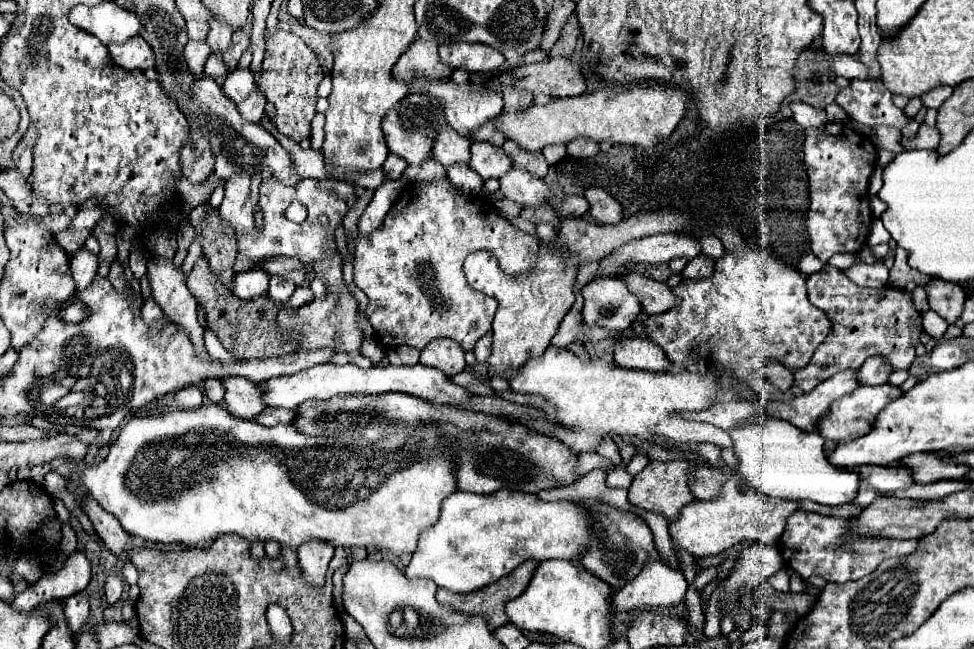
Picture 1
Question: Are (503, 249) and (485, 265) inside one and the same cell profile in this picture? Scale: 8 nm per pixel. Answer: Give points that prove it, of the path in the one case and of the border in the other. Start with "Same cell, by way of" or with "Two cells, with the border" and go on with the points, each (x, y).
Two cells, with the border (483, 293), (471, 288), (467, 282), (463, 266), (469, 254), (485, 251), (490, 255), (494, 255), (501, 270), (505, 274), (514, 277)

